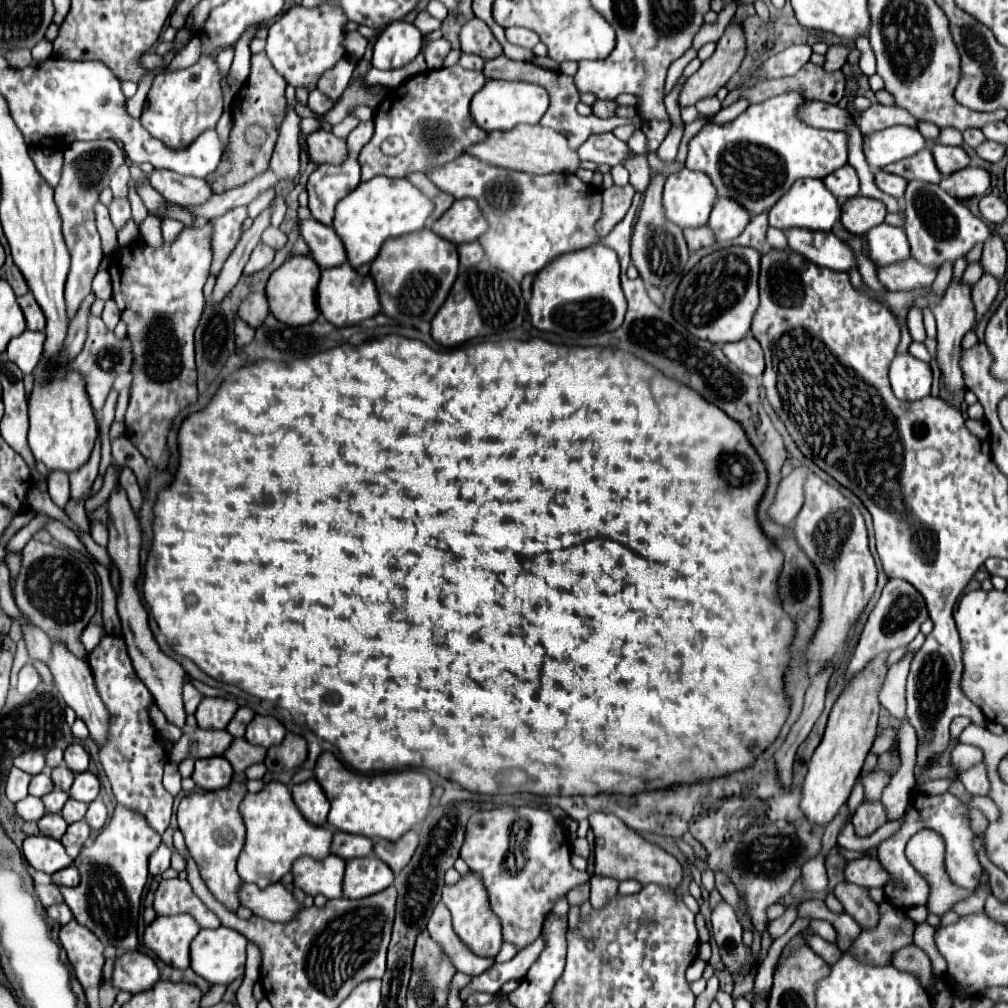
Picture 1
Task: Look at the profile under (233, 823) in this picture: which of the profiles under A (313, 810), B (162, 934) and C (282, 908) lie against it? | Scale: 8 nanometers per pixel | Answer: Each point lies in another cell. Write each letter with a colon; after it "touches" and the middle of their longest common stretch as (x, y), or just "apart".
A: apart
B: apart
C: touches (239, 894)

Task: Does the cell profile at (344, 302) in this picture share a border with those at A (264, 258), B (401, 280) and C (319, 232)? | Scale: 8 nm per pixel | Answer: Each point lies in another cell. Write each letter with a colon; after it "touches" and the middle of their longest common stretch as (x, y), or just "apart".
A: apart
B: touches (377, 291)
C: touches (335, 265)

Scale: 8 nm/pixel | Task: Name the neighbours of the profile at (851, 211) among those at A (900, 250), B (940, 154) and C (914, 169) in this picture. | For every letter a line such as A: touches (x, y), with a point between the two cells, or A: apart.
A: touches (874, 227)
B: apart
C: apart

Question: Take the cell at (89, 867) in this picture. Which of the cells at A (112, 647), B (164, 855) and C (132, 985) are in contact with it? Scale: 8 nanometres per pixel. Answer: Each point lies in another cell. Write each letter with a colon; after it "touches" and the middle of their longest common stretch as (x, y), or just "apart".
A: touches (139, 816)
B: touches (150, 856)
C: touches (128, 950)

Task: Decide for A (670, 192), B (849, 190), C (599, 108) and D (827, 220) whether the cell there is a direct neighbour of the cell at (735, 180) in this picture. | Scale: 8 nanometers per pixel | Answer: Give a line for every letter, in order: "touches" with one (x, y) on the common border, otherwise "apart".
A: touches (706, 175)
B: touches (834, 170)
C: apart
D: touches (793, 185)

